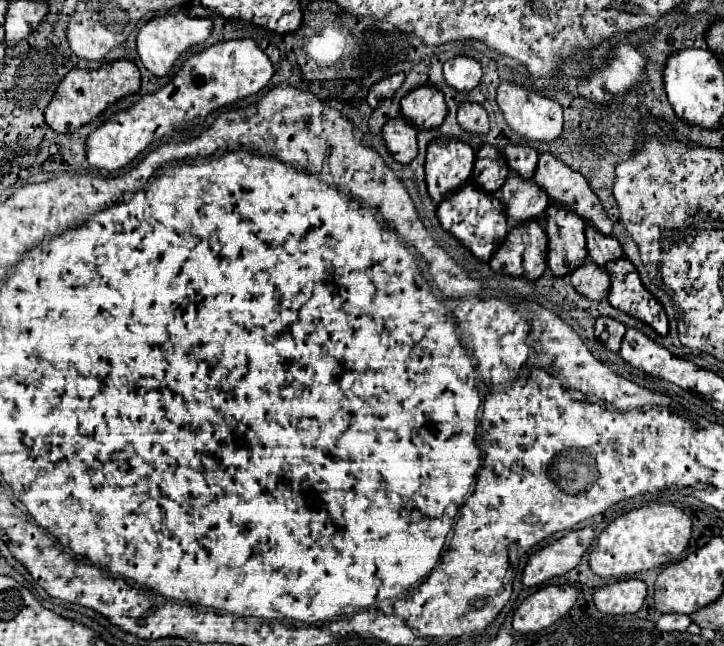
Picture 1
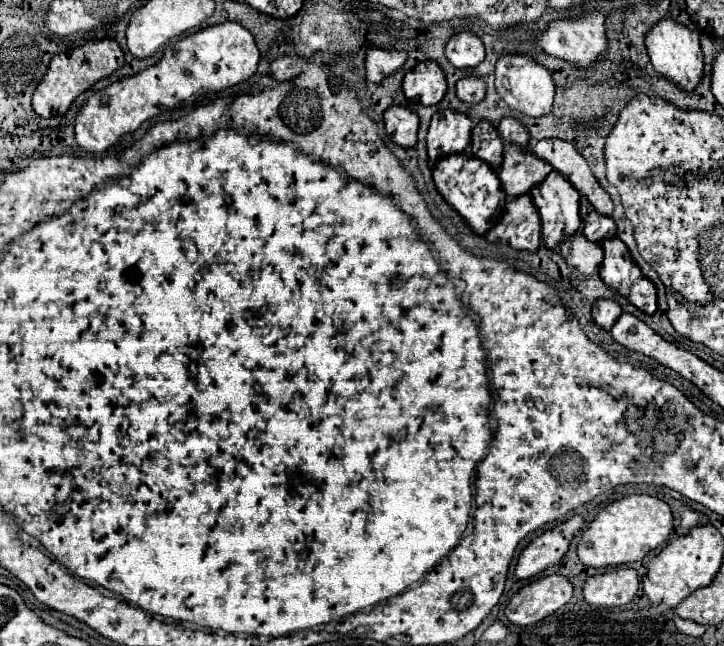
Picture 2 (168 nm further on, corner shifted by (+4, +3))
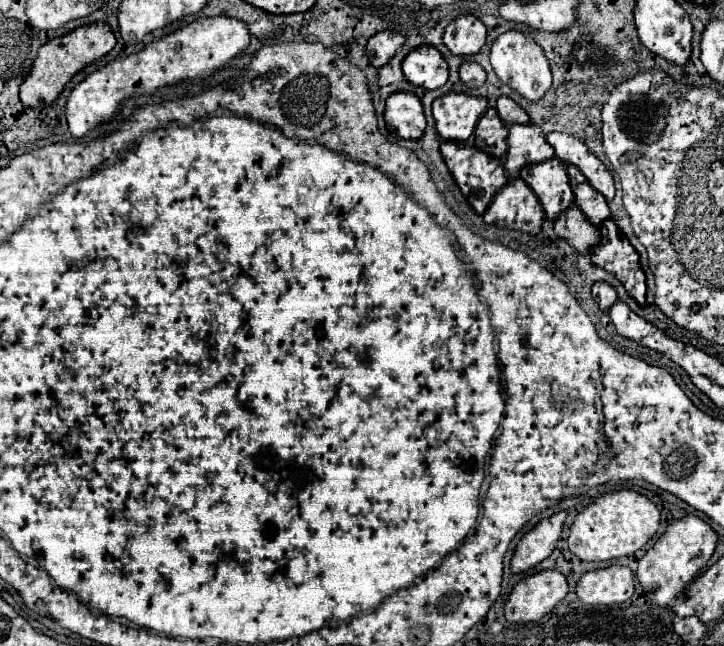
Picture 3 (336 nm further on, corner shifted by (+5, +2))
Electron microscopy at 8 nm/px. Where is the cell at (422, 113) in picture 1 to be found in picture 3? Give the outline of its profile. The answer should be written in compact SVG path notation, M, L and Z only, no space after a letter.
M430 46L410 52L402 62L402 72L410 84L426 90L438 90L448 82L448 66L444 58Z

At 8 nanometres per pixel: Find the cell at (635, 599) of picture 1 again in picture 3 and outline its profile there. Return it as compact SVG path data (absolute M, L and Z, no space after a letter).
M612 564L602 570L586 572L576 584L576 594L586 604L622 604L634 594L632 570Z

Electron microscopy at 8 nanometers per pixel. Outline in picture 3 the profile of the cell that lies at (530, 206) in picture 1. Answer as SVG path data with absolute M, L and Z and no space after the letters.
M536 124L510 126L508 134L508 152L504 156L504 170L510 180L520 178L520 170L528 164L540 164L554 156L546 136Z

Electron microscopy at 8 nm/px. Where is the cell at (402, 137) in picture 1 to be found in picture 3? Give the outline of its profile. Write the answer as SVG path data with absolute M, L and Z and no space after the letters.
M396 92L386 100L384 120L390 132L404 140L418 140L424 134L426 118L418 96Z

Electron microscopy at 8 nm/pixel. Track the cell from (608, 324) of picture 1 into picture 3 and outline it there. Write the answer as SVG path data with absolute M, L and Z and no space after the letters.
M596 282L596 284L592 286L592 296L594 296L594 300L598 302L598 306L602 308L602 312L610 310L610 306L618 302L616 290L614 290L610 284L606 284L606 282Z

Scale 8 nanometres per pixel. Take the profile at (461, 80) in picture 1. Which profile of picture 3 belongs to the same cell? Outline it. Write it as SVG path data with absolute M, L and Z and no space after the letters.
M460 16L444 30L444 44L454 56L474 56L486 42L486 26L474 16Z

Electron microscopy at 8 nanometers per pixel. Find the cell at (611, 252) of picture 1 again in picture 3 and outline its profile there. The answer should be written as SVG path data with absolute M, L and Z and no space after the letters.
M568 166L568 176L574 192L574 204L582 210L590 224L602 226L610 218L610 210L604 196L598 196L598 192L594 192L590 184L586 184L586 178L574 166Z

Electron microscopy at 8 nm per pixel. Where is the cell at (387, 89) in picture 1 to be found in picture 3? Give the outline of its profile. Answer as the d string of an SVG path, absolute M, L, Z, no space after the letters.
M380 32L380 34L372 36L372 38L368 40L368 46L366 46L370 64L372 64L374 68L386 66L386 64L392 60L392 56L396 54L396 50L402 48L402 44L404 44L404 36L400 36L400 34Z

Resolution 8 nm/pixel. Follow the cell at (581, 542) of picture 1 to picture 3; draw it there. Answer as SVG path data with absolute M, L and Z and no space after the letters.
M556 512L552 518L544 518L534 530L522 536L510 564L514 574L528 572L530 568L538 566L542 560L546 560L554 552L560 540L566 516L568 516L566 512Z

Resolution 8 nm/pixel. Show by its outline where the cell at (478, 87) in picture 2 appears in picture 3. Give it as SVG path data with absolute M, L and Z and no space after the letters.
M464 62L460 66L460 80L468 88L480 88L486 82L486 72L476 62Z

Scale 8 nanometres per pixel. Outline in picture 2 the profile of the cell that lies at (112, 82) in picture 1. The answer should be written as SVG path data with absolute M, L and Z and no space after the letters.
M111 39L87 41L81 47L67 49L67 51L61 51L59 55L53 55L45 77L39 81L39 87L33 91L33 101L31 101L33 111L41 117L63 115L69 109L69 105L75 101L77 95L81 95L93 83L111 75L119 67L123 67L123 51Z

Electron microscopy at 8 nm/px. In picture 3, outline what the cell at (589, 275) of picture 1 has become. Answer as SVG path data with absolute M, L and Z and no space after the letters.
M572 206L562 214L558 220L554 220L554 230L558 236L562 236L576 252L590 252L600 242L600 230L586 222L584 214Z

